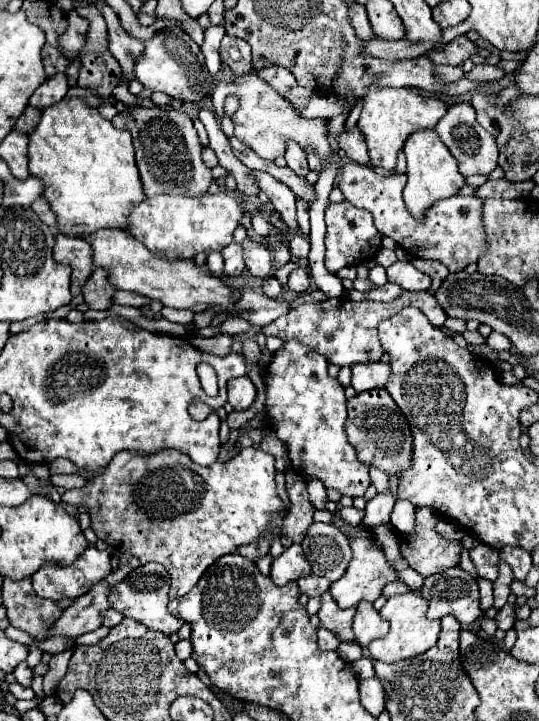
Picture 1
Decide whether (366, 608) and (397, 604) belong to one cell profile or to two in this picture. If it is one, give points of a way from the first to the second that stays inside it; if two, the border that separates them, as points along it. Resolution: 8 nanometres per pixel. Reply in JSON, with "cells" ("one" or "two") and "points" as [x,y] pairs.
{"cells":"two","points":[[367,647],[373,640],[384,637],[389,631],[389,621],[385,620],[380,612]]}

